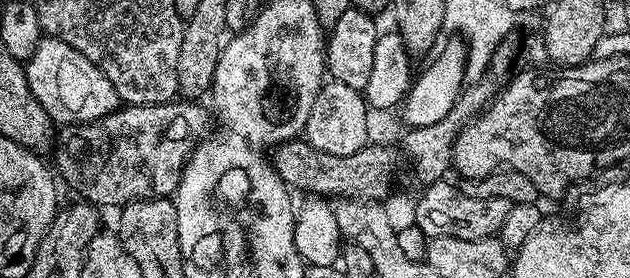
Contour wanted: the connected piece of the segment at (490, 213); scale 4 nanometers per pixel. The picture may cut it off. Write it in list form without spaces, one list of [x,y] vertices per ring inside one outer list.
[[[449,181],[430,183],[424,188],[425,191],[417,199],[417,208],[413,211],[412,222],[429,239],[435,237],[463,237],[464,239],[488,239],[496,236],[500,232],[503,221],[507,221],[507,213],[510,203],[503,197],[467,197],[460,186],[449,184]]]

